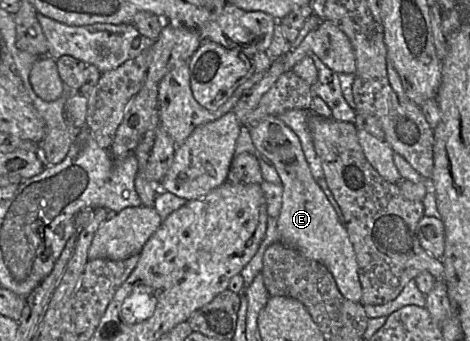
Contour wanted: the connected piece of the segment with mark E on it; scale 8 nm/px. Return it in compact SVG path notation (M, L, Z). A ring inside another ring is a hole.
M267 116L248 129L255 148L272 163L281 180L283 193L277 220L278 241L323 264L333 276L339 292L346 299L359 302L362 288L347 228L340 223L336 211L315 181L298 136L278 116Z

